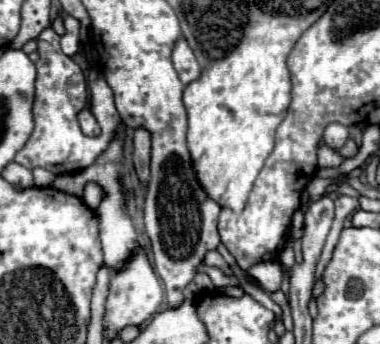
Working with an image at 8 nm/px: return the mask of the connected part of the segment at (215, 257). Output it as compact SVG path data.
M208 251L208 253L204 255L202 263L204 263L204 265L214 265L214 267L222 269L224 273L230 273L230 269L228 269L228 263L222 259L222 255L220 255L218 251Z

